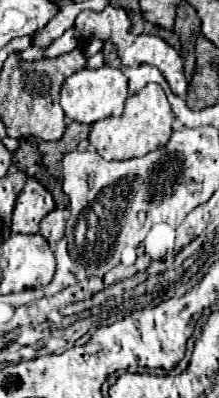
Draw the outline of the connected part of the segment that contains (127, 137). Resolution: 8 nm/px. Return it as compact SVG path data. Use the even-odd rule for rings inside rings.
M148 83L140 93L130 95L126 99L126 107L120 117L106 117L92 123L88 141L98 151L98 155L104 157L106 161L142 157L148 151L154 151L156 147L168 143L172 135L172 121L174 121L174 115L170 111L170 105L162 87L158 83Z

